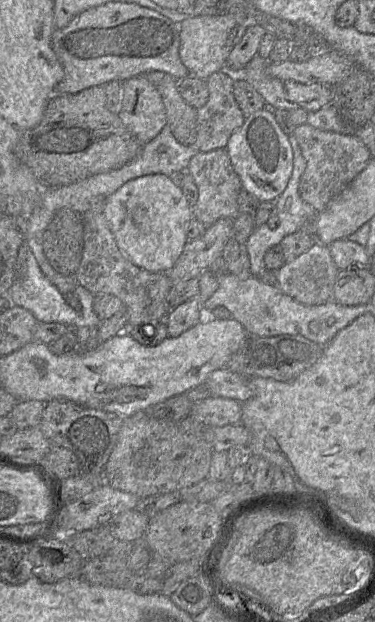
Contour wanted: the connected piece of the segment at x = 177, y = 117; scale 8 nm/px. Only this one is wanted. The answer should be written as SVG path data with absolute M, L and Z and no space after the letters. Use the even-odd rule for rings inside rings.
M150 71L144 76L162 97L167 123L175 139L182 145L191 146L197 138L197 109L187 103L178 90L178 81L162 71Z

